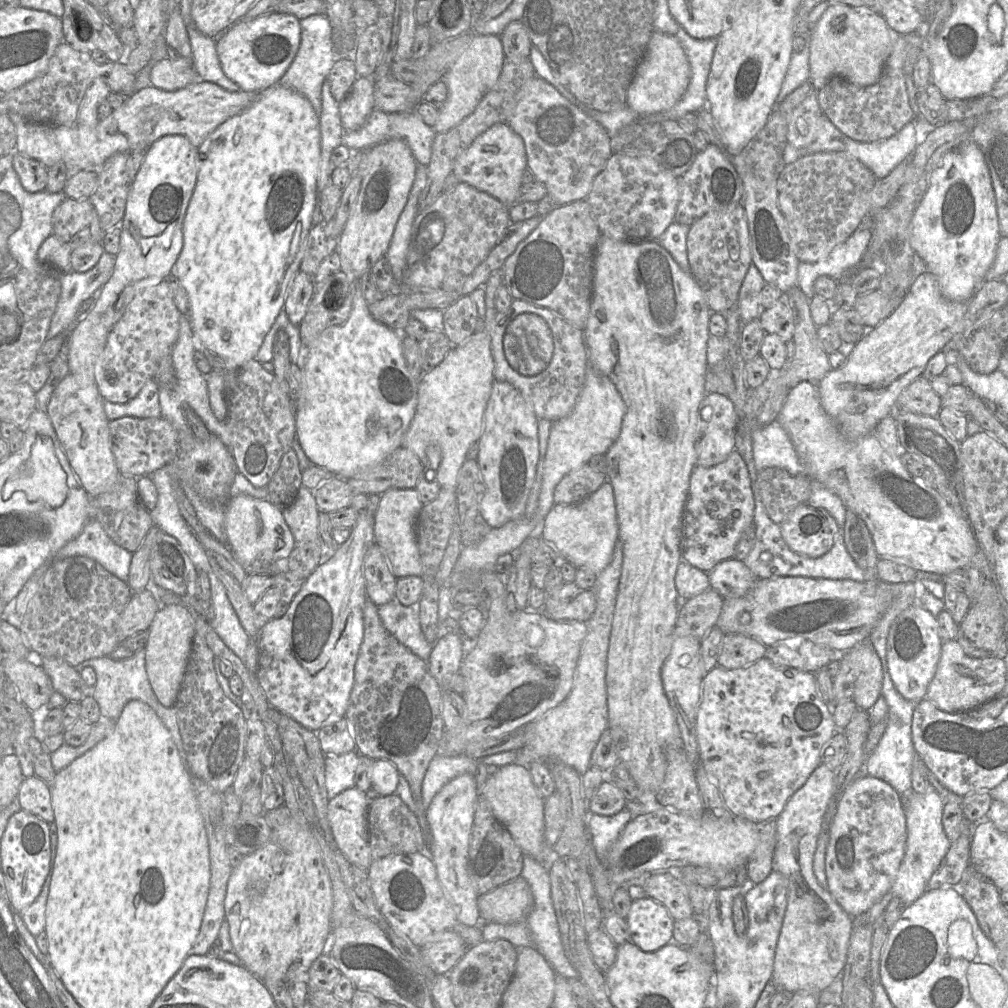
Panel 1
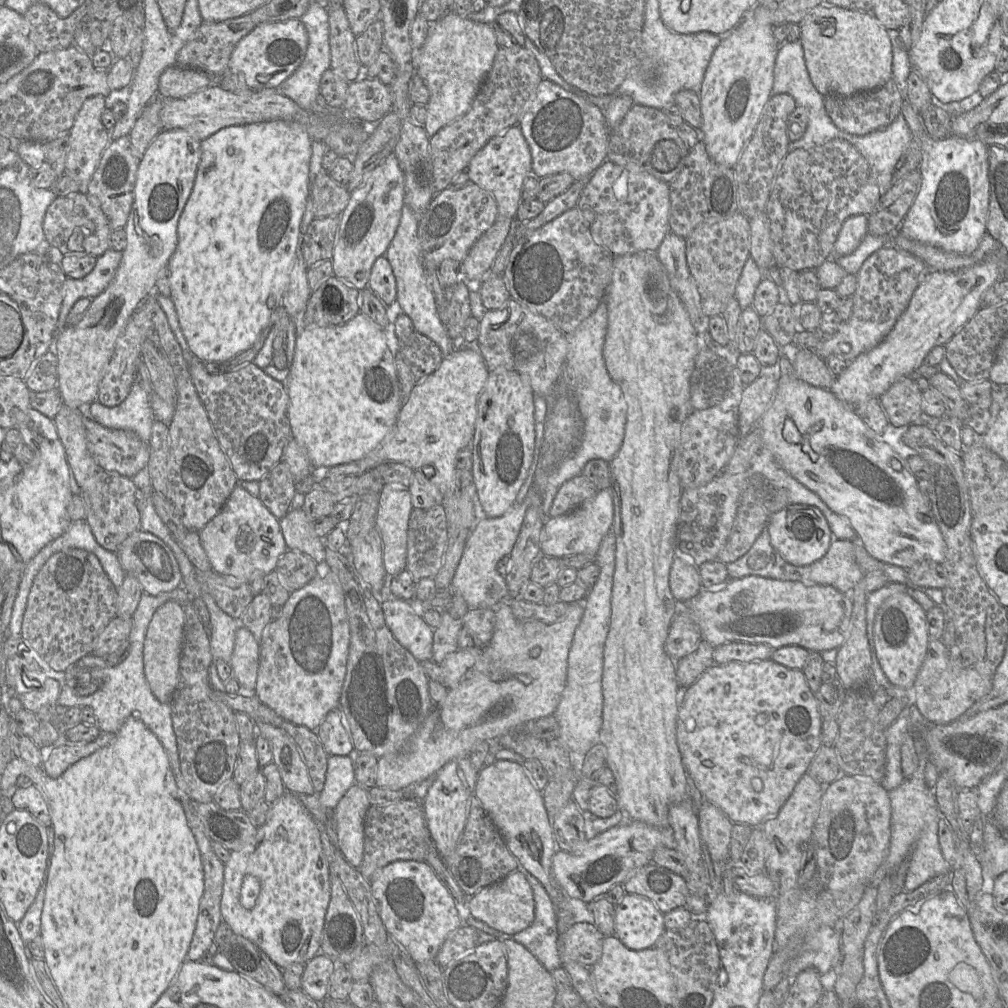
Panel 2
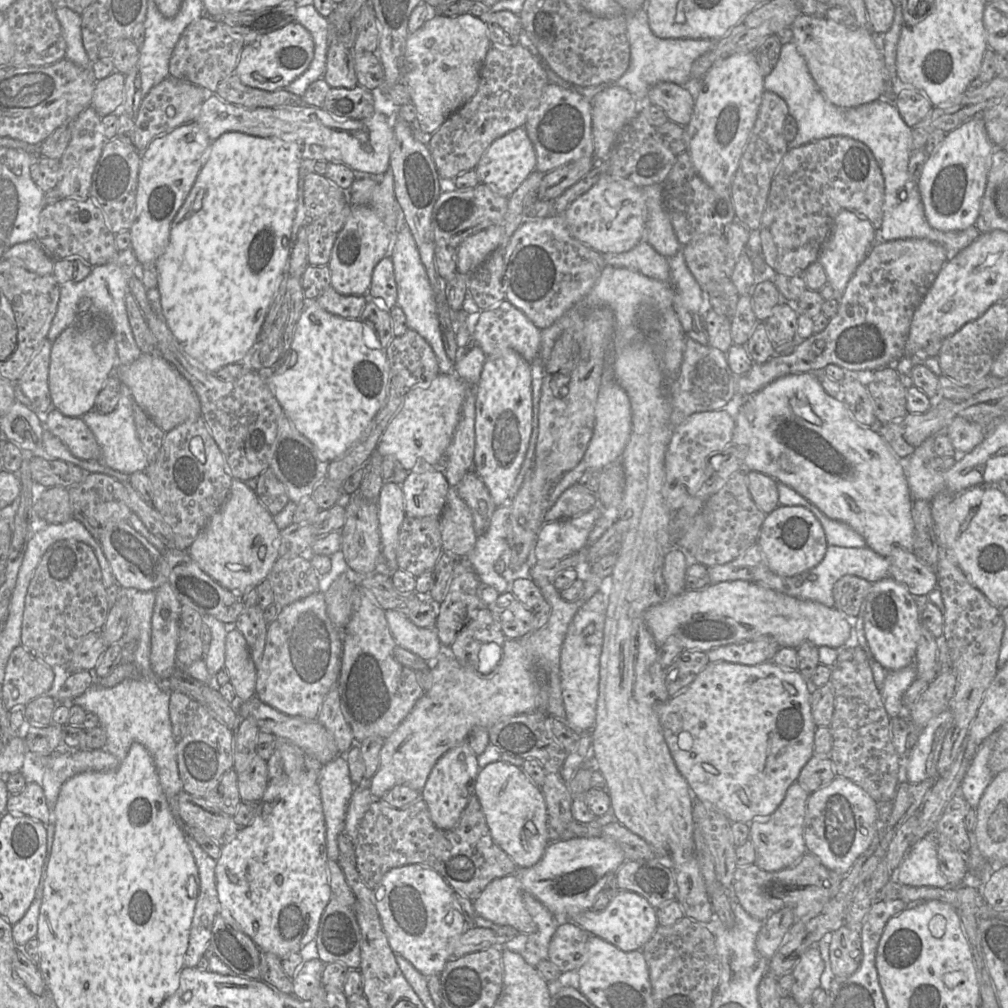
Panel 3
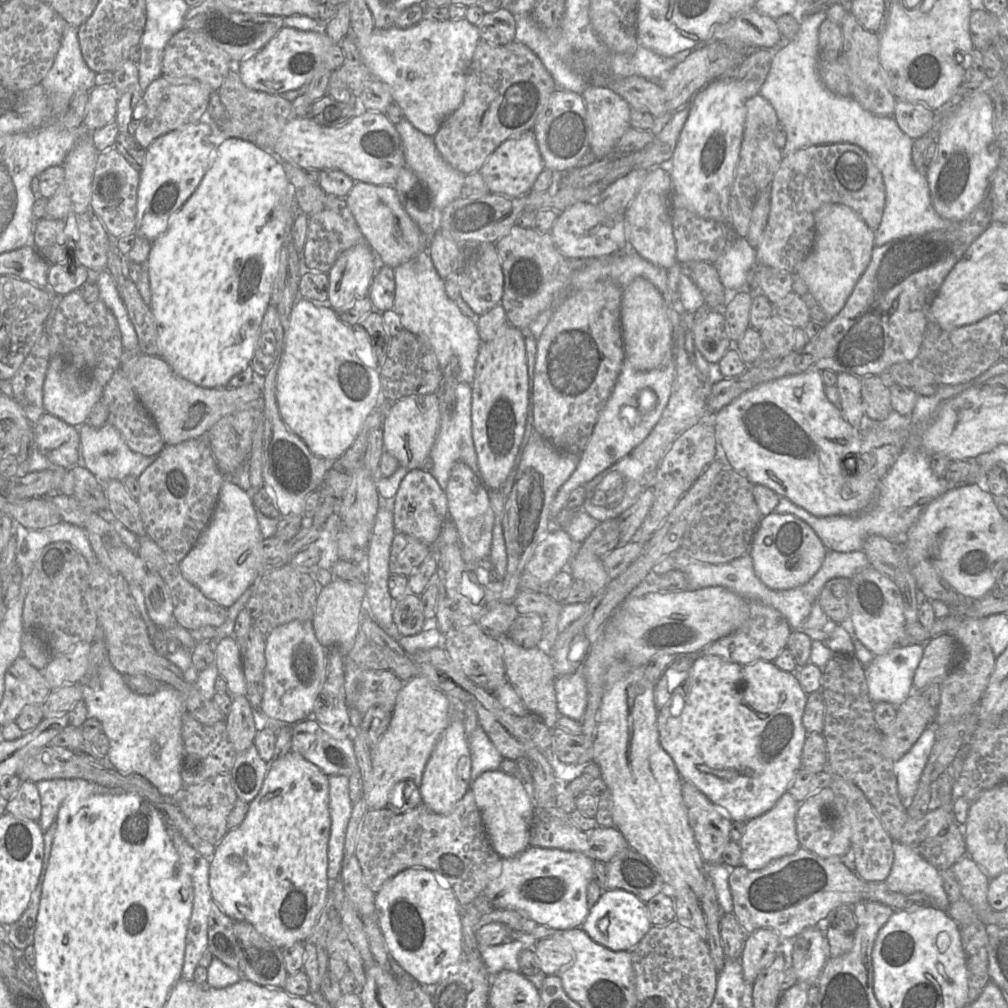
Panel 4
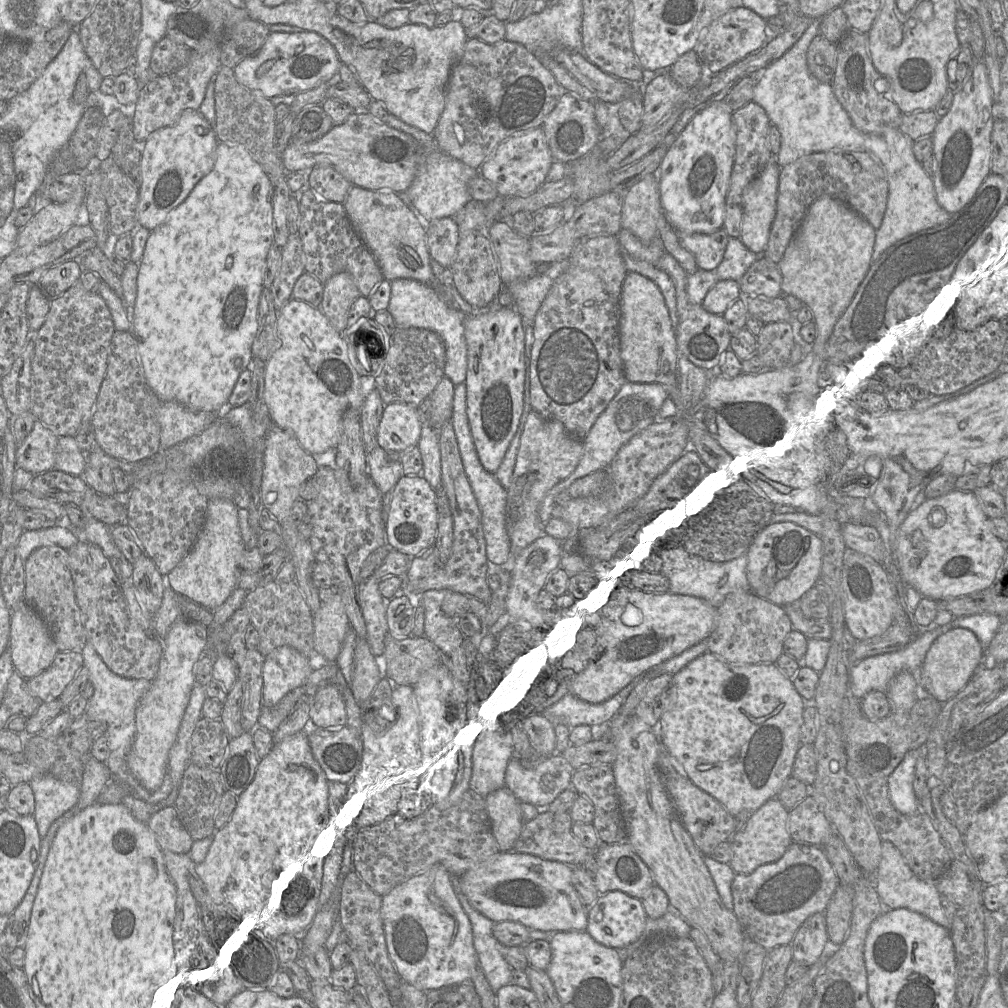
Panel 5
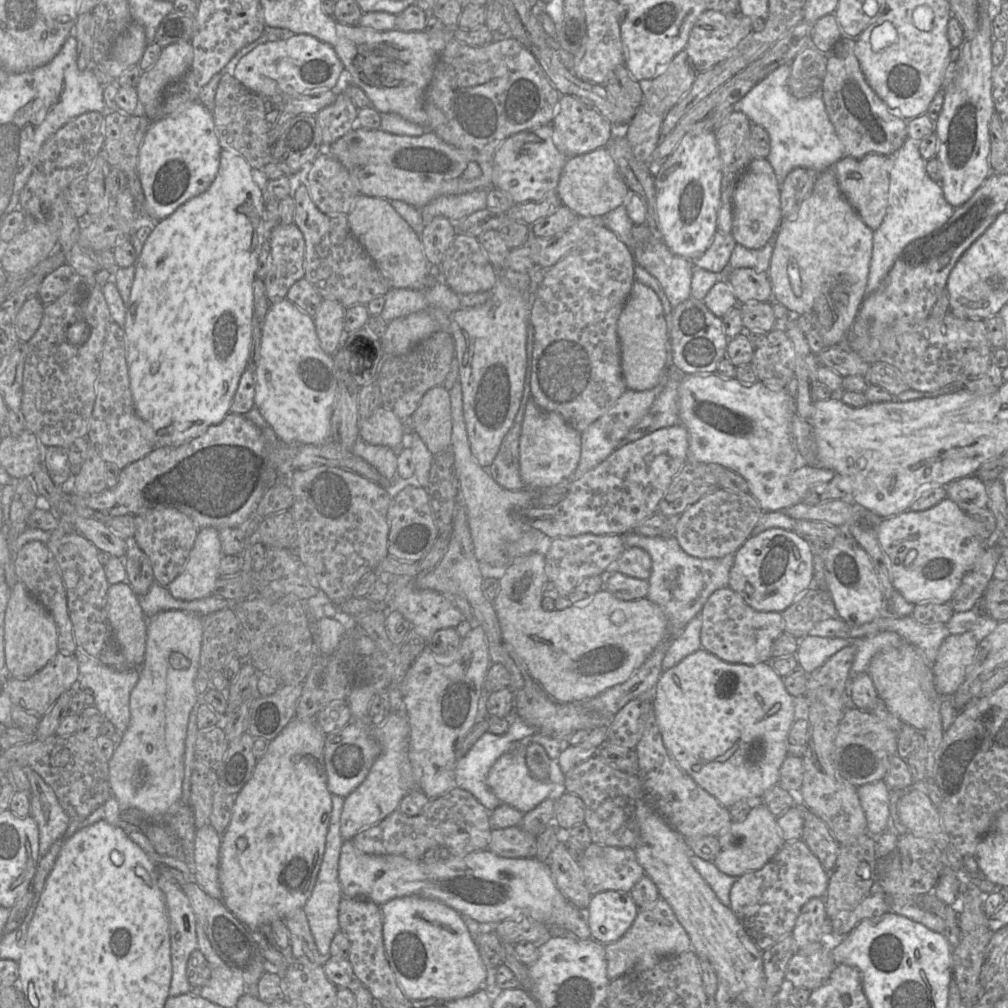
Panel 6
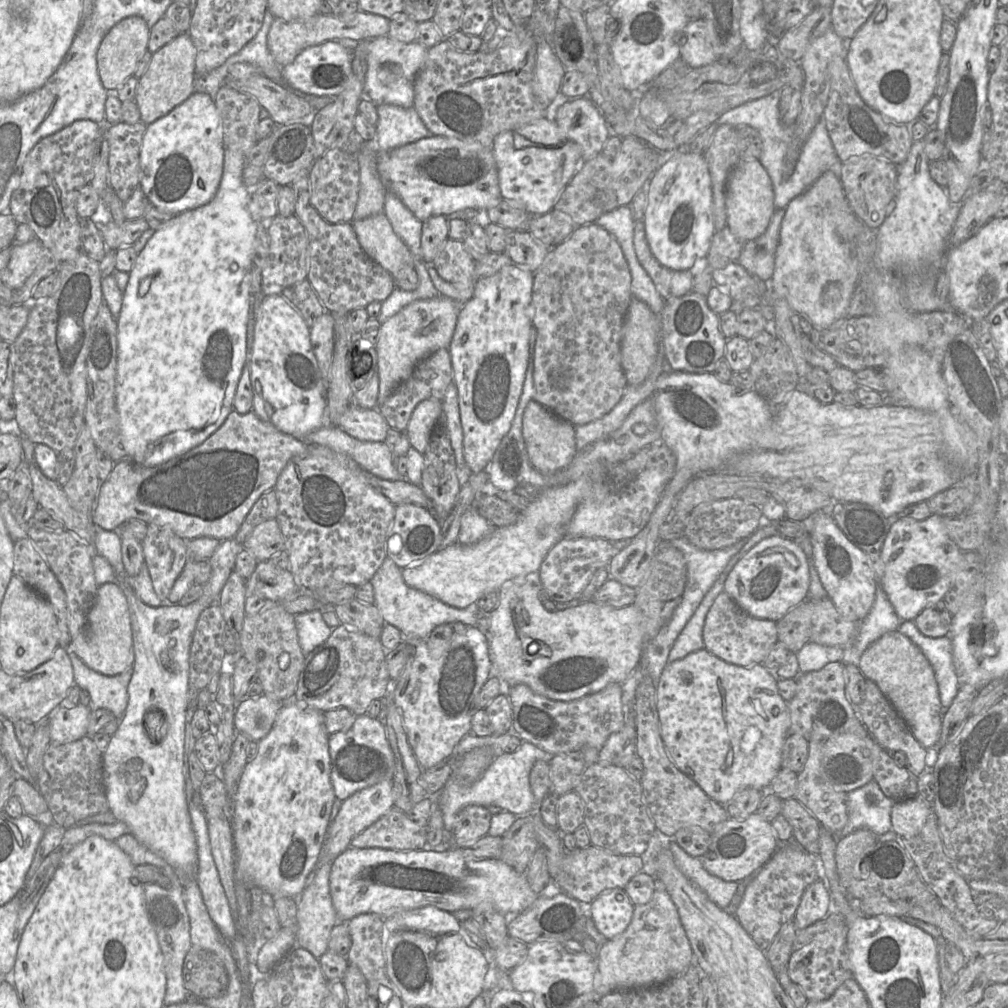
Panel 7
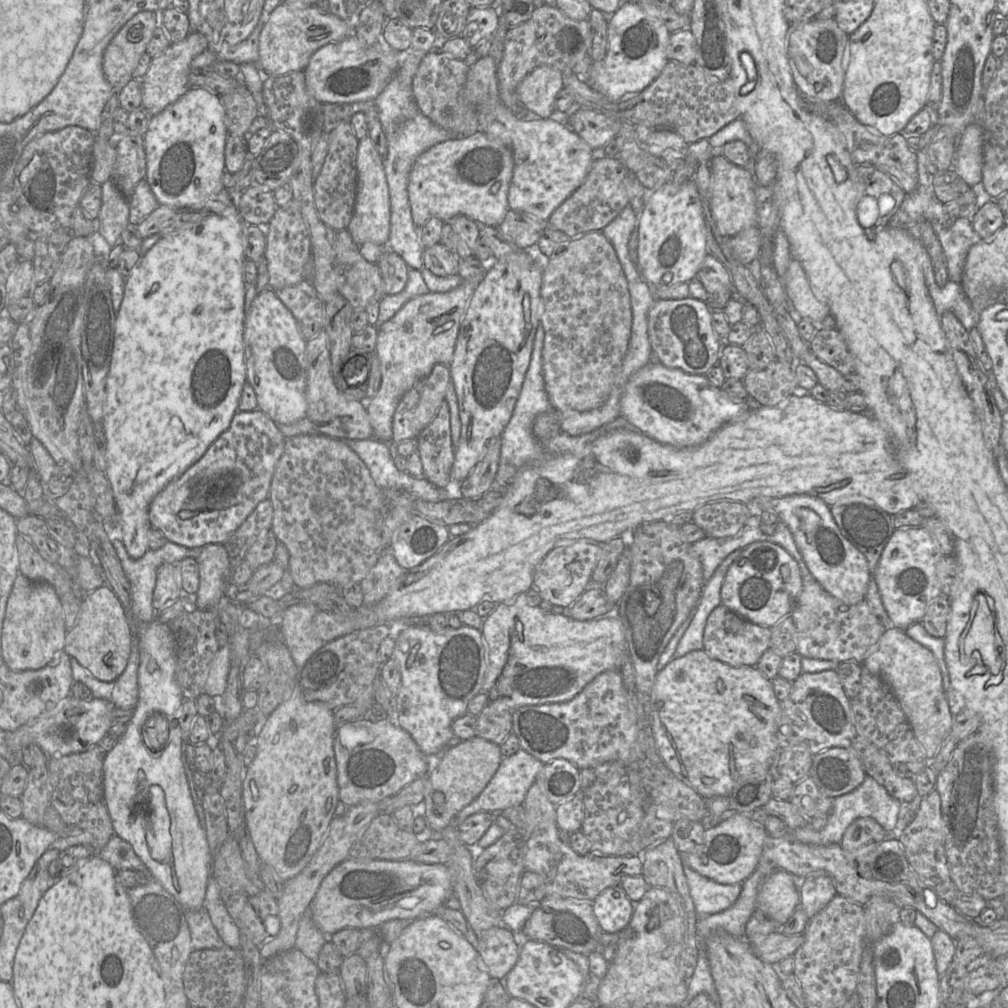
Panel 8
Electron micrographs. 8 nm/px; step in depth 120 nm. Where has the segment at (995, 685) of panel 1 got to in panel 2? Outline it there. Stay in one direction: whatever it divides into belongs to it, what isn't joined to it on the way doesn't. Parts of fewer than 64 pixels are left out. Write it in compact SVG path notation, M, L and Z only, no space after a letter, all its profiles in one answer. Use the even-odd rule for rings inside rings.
M929 639L926 656L912 687L912 702L932 725L943 725L959 719L974 703L992 689L992 678L981 675L974 668L956 668L950 662L950 650L940 639Z

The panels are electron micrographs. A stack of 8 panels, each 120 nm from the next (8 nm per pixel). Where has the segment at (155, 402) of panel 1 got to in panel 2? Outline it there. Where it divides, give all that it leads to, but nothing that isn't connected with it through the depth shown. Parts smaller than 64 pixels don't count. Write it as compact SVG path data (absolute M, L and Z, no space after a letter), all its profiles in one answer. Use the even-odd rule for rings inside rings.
M140 360L131 390L121 404L107 407L95 400L85 407L84 411L104 427L129 430L141 440L149 441L152 425L155 421L150 405L153 393L148 370L144 361Z

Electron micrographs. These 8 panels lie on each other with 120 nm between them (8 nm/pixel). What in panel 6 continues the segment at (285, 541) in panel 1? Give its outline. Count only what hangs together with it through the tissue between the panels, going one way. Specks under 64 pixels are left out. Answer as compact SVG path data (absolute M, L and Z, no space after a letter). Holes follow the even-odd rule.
M214 527L199 530L183 571L167 586L179 600L192 601L213 595L224 554Z

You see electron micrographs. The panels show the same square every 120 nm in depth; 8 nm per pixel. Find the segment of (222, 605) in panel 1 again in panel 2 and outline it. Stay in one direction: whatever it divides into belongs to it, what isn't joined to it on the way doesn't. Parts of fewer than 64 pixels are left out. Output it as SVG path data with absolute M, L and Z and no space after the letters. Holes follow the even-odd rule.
M208 593L201 596L210 614L210 650L213 661L221 659L229 663L235 643L235 633L241 627L240 619L226 614Z

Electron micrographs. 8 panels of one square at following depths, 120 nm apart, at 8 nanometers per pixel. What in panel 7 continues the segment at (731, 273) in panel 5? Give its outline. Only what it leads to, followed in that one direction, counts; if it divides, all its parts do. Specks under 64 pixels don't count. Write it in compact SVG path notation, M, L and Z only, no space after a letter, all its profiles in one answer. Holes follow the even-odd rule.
M785 208L775 210L764 233L745 242L737 260L751 275L767 284L774 272L775 253L785 211Z

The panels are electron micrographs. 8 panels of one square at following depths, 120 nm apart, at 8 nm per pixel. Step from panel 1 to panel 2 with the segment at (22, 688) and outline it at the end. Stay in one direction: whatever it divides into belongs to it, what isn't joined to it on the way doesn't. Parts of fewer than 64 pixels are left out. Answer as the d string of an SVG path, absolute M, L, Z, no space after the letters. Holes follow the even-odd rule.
M26 671L22 675L22 679L26 685L30 685L30 682L34 680L41 683L41 689L16 695L23 709L32 712L43 722L52 722L55 708L58 705L59 682L36 671Z

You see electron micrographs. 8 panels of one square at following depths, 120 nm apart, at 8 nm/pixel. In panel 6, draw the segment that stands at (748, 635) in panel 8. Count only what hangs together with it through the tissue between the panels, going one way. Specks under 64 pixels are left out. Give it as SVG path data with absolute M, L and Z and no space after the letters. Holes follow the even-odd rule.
M730 587L713 592L706 601L701 616L702 647L729 663L752 665L771 662L773 643L784 631L782 613L755 610Z

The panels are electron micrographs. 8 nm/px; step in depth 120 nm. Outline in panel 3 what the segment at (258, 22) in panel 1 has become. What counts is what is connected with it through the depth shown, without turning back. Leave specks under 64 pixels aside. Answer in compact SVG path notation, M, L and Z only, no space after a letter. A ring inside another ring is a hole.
M293 21L284 27L261 36L255 42L245 45L239 56L234 74L249 87L264 91L285 89L305 72L314 55L314 42L310 33Z

